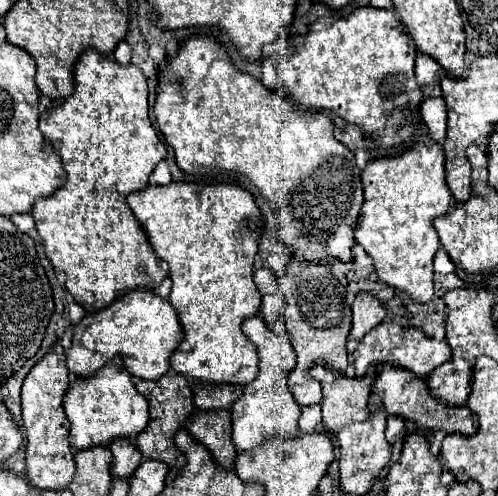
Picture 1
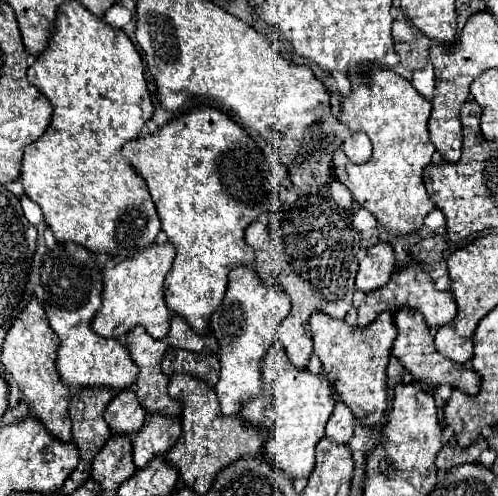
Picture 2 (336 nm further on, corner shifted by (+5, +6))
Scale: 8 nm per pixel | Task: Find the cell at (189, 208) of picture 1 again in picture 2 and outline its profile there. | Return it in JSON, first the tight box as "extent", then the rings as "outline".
{"extent":[123,106,273,334],"outline":[[[195,106],[157,128],[157,132],[129,140],[123,146],[125,160],[143,174],[149,186],[163,230],[175,246],[175,260],[165,276],[165,302],[173,314],[183,316],[197,334],[209,328],[209,316],[217,310],[227,290],[229,270],[253,264],[255,256],[245,242],[245,228],[273,206],[269,164],[253,138],[225,112],[213,106]]]}

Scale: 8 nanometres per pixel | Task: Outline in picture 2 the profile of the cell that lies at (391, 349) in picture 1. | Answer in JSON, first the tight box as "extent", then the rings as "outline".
{"extent":[359,266,457,330],"outline":[[[409,266],[409,268],[397,270],[391,276],[391,280],[387,282],[387,286],[381,286],[379,290],[373,290],[373,294],[365,294],[365,298],[359,306],[359,326],[361,328],[369,326],[385,308],[397,308],[401,304],[407,304],[407,306],[413,306],[415,310],[419,310],[425,316],[427,326],[433,328],[433,330],[451,322],[457,314],[457,304],[455,304],[453,294],[449,290],[445,290],[445,292],[437,290],[433,280],[419,266]]]}

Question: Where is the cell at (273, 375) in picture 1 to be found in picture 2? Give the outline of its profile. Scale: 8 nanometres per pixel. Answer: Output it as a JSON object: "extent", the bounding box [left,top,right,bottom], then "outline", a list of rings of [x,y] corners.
{"extent":[209,266,289,416],"outline":[[[239,266],[229,274],[229,286],[223,302],[209,318],[213,336],[219,342],[219,382],[215,394],[225,416],[233,416],[241,410],[245,402],[255,398],[261,392],[261,372],[259,362],[267,348],[277,338],[277,328],[289,312],[289,298],[283,286],[265,284],[249,266]]]}

